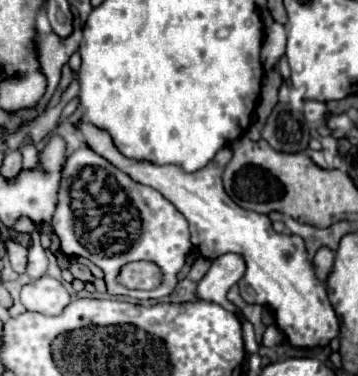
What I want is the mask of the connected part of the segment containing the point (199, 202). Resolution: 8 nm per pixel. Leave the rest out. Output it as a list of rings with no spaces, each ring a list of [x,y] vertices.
[[[81,118],[77,126],[83,132],[85,142],[93,152],[109,160],[113,166],[117,166],[127,176],[131,176],[135,182],[151,186],[157,192],[161,192],[187,218],[191,230],[191,242],[201,256],[213,260],[221,254],[235,252],[245,258],[247,272],[239,280],[241,298],[249,304],[261,302],[271,306],[275,310],[277,326],[285,332],[285,336],[293,346],[297,348],[325,346],[329,344],[331,338],[339,334],[339,320],[327,298],[325,284],[313,272],[313,262],[307,256],[303,238],[295,234],[275,232],[267,214],[243,210],[223,190],[221,176],[227,162],[231,160],[231,150],[227,146],[221,148],[221,152],[217,152],[217,156],[205,168],[189,174],[177,168],[175,164],[157,166],[153,162],[131,160],[123,156],[113,144],[109,132],[97,128],[95,124],[89,124],[85,118]]]

